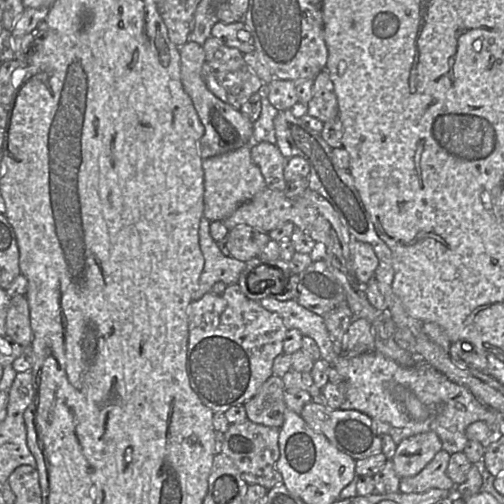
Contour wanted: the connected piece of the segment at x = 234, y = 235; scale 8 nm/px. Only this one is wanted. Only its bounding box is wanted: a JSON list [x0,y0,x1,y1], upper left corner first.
[227,225,270,262]

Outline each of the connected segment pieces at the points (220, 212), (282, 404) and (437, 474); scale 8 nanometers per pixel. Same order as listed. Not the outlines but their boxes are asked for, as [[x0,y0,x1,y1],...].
[[202,145,266,222],[244,375,287,428],[399,449,456,494]]

